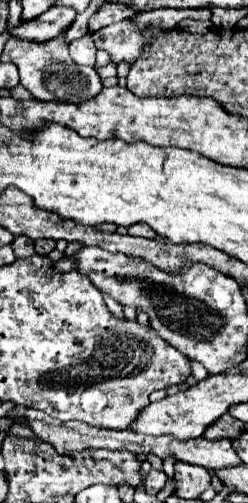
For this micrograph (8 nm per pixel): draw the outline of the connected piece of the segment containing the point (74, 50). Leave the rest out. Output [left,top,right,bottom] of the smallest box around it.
[69,34,95,66]

